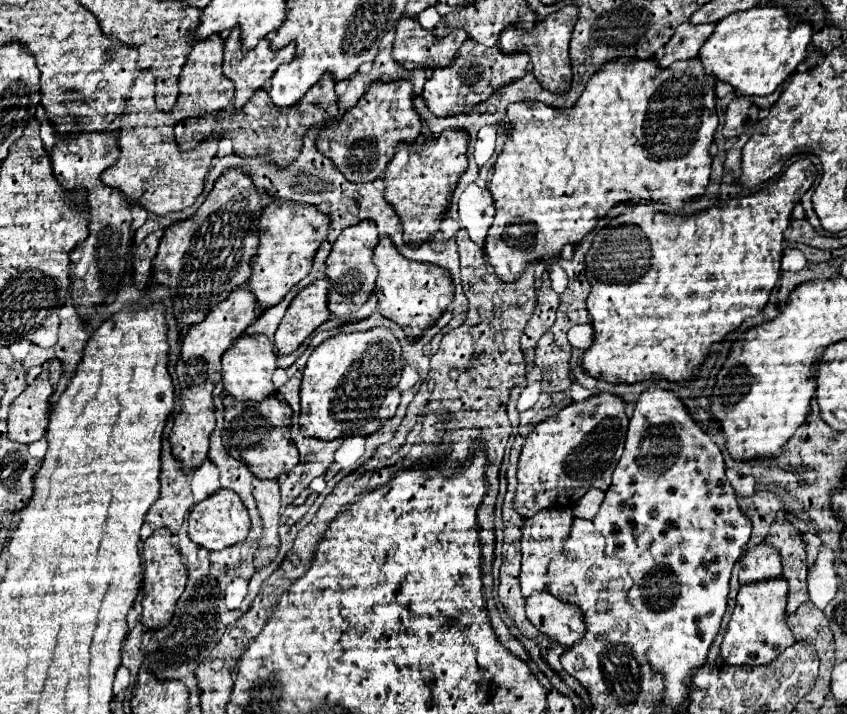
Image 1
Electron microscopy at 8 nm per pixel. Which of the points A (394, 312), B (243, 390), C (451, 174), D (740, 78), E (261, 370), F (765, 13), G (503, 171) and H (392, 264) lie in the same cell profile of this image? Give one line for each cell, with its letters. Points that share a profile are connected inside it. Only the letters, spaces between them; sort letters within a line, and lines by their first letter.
A H
B E
C
D F
G

